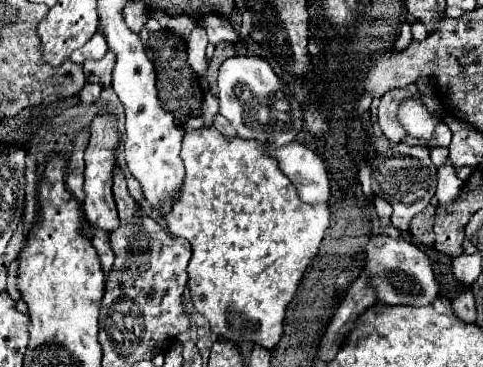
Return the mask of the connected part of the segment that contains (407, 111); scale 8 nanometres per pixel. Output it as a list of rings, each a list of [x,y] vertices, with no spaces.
[[[405,99],[399,107],[399,121],[407,129],[407,133],[415,139],[429,141],[435,135],[435,127],[439,125],[439,117],[433,117],[417,99]]]

